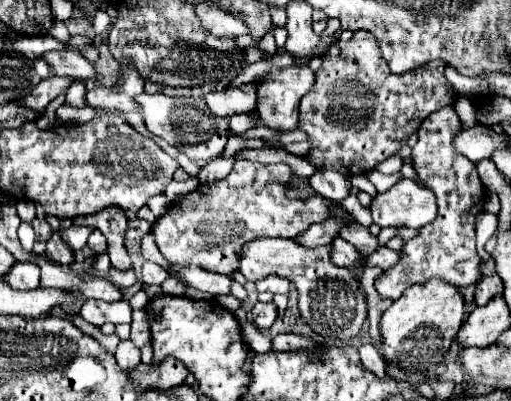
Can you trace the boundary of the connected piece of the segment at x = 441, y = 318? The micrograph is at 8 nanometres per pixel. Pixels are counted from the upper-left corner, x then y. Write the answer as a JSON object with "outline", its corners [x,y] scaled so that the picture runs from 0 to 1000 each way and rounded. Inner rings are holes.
{"outline":[[[843,693],[828,708],[804,713],[796,728],[773,748],[746,793],[746,833],[750,858],[746,873],[753,898],[781,898],[781,893],[808,893],[820,898],[820,923],[840,913],[843,878],[867,878],[867,868],[883,863],[883,848],[898,828],[898,813],[910,793],[910,743],[894,713],[863,698]]]}

